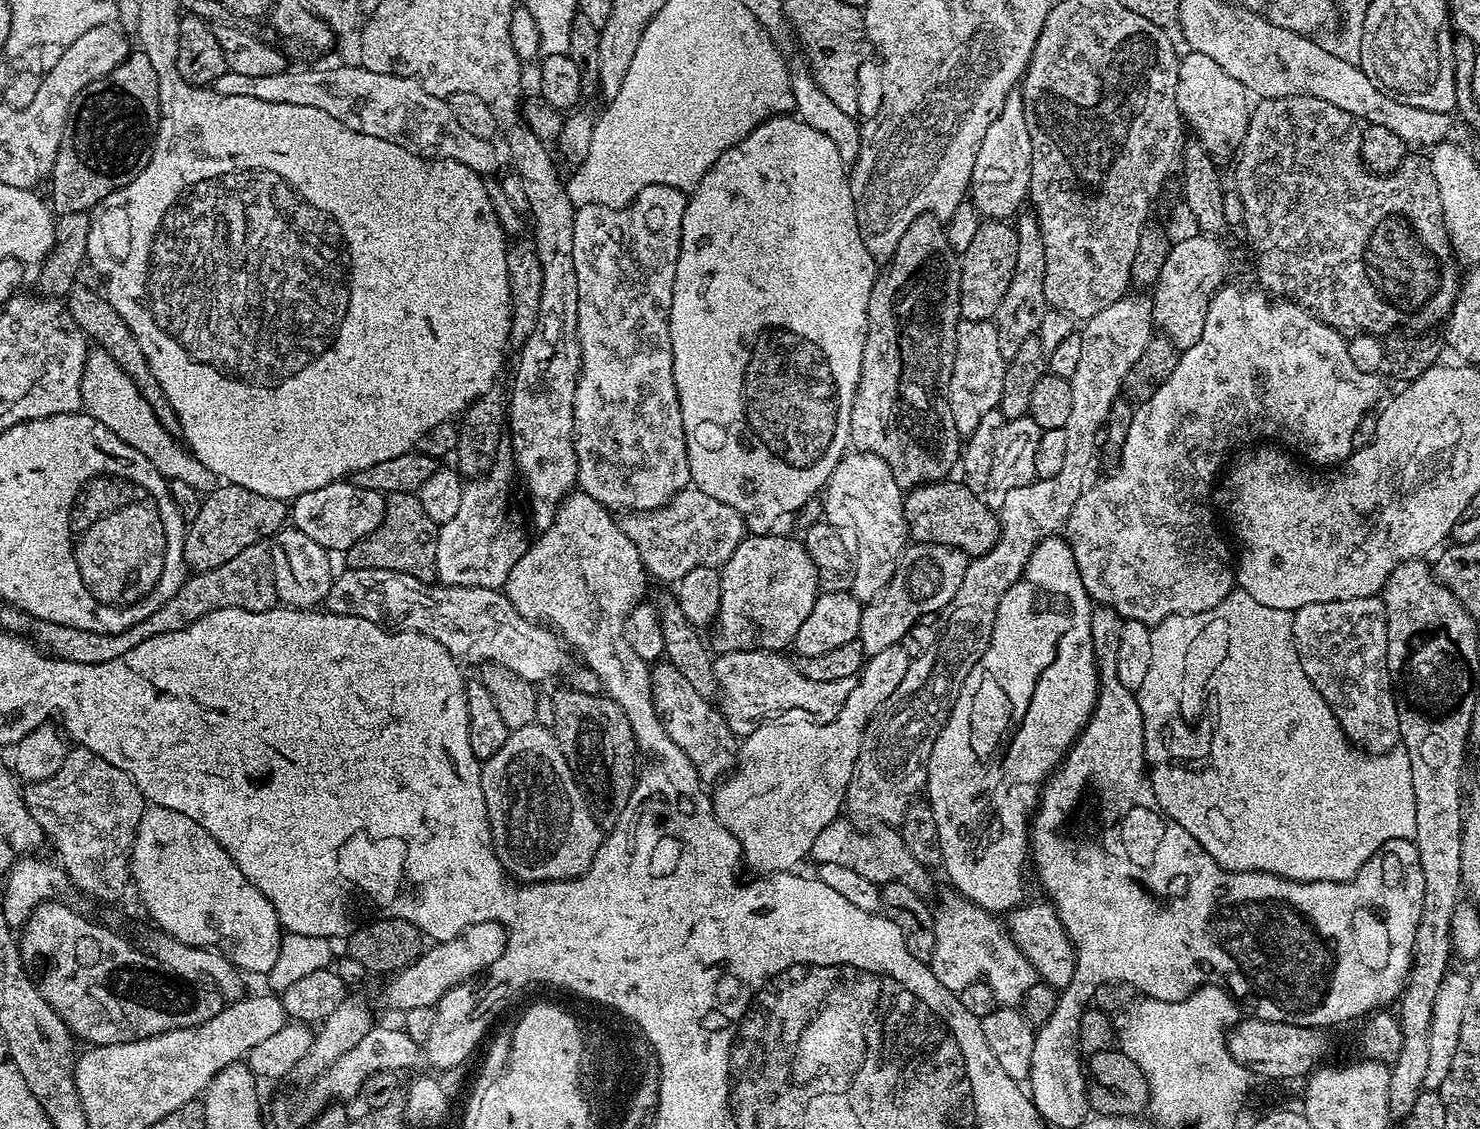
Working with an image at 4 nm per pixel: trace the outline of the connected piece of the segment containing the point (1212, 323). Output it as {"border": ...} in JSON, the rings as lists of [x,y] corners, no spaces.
{"border":[[[1228,282],[1212,295],[1212,301],[1209,302],[1206,310],[1206,322],[1202,326],[1202,338],[1198,338],[1194,346],[1183,349],[1179,353],[1170,378],[1166,378],[1166,382],[1158,386],[1156,393],[1149,400],[1141,400],[1135,405],[1132,421],[1126,430],[1124,445],[1118,450],[1120,465],[1109,476],[1096,481],[1093,479],[1085,487],[1084,492],[1074,502],[1072,512],[1062,529],[1070,550],[1074,554],[1074,562],[1078,562],[1078,574],[1082,574],[1082,586],[1086,586],[1089,596],[1097,605],[1112,608],[1124,620],[1155,626],[1161,624],[1167,616],[1210,610],[1233,592],[1236,573],[1233,561],[1228,561],[1228,544],[1220,537],[1219,530],[1212,525],[1214,485],[1229,459],[1228,451],[1231,448],[1239,449],[1241,446],[1251,445],[1253,442],[1279,442],[1284,446],[1293,444],[1301,452],[1299,455],[1305,461],[1309,460],[1307,461],[1309,465],[1339,466],[1343,464],[1354,451],[1352,439],[1354,430],[1358,430],[1358,422],[1362,422],[1362,418],[1369,415],[1381,403],[1379,380],[1381,377],[1377,373],[1363,373],[1354,366],[1353,359],[1350,358],[1348,343],[1349,341],[1341,333],[1328,324],[1323,324],[1307,308],[1301,308],[1299,304],[1290,300],[1273,298],[1259,287],[1239,288],[1238,285]]]}

